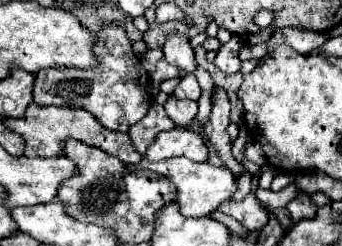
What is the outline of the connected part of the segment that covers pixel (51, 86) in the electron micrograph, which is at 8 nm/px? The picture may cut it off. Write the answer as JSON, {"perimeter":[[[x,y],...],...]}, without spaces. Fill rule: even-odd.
{"perimeter":[[[103,25],[103,31],[95,37],[95,57],[97,57],[97,67],[91,69],[41,69],[37,73],[35,89],[33,89],[33,99],[39,105],[57,105],[57,107],[79,107],[89,111],[103,127],[111,131],[127,131],[133,123],[141,121],[149,107],[151,107],[151,93],[147,91],[149,87],[149,75],[143,69],[139,57],[131,49],[131,41],[125,35],[125,31],[117,25]]]}

